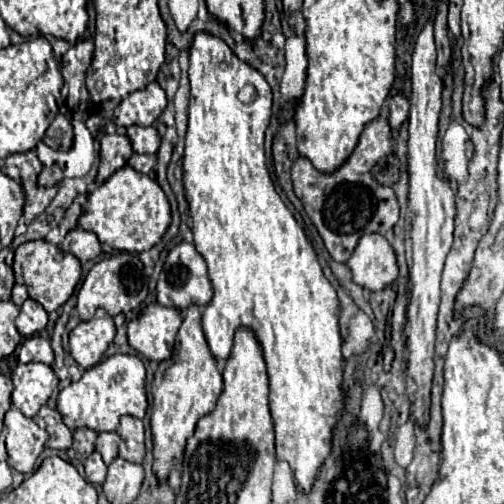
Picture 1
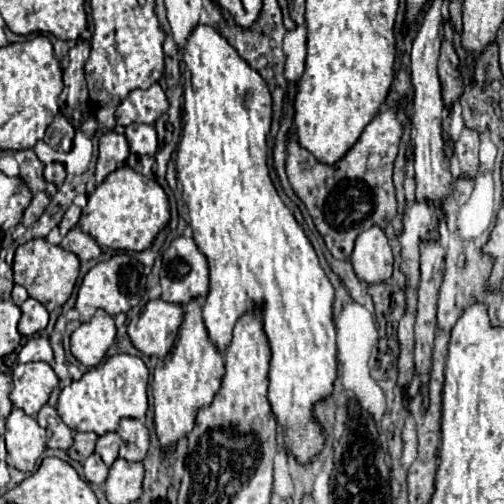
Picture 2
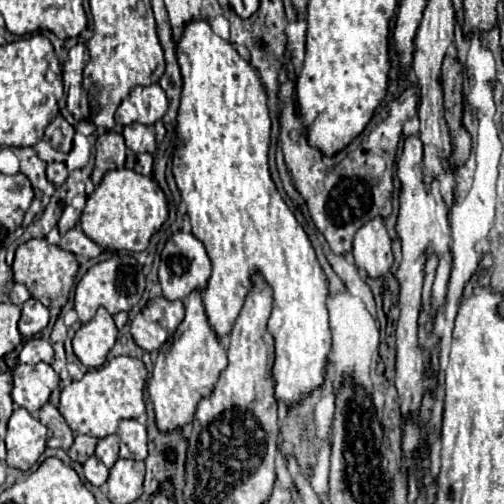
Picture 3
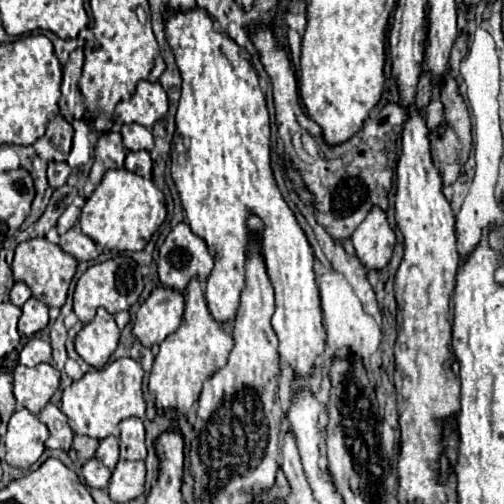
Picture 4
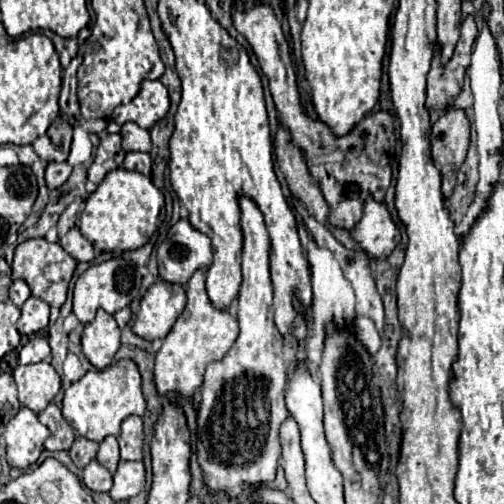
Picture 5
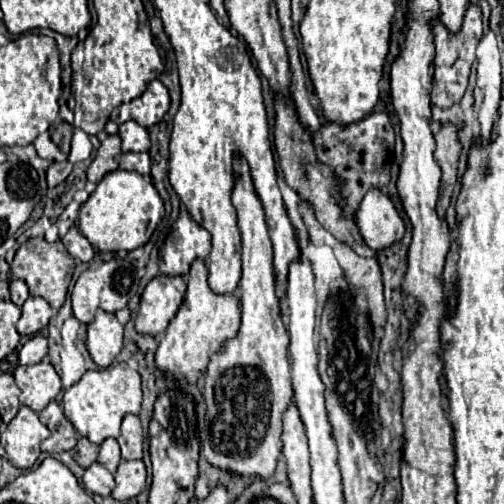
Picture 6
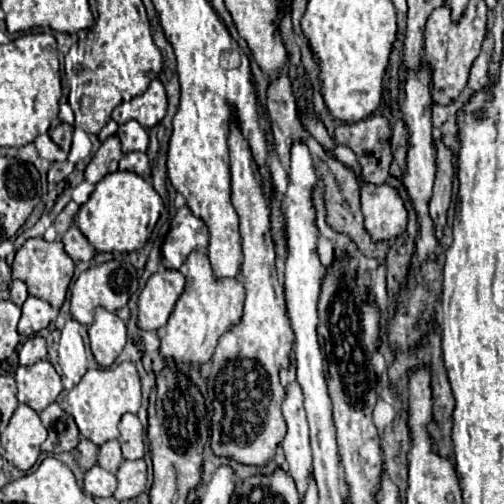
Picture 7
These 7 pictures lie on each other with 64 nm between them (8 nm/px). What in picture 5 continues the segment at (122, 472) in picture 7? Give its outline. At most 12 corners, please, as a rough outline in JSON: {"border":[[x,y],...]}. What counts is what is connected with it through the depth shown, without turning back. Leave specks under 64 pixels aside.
{"border":[[120,460],[110,496],[130,500],[144,488],[144,464]]}

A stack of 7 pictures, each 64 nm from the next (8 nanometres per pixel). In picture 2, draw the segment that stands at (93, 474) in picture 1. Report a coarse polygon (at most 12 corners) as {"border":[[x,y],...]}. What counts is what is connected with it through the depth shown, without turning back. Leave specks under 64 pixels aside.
{"border":[[100,454],[88,456],[84,476],[92,484],[104,484],[108,466]]}

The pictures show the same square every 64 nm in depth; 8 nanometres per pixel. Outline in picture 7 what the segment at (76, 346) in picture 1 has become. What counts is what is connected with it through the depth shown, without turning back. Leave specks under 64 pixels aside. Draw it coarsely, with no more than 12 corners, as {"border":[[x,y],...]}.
{"border":[[104,308],[88,334],[100,366],[126,344],[126,324]]}

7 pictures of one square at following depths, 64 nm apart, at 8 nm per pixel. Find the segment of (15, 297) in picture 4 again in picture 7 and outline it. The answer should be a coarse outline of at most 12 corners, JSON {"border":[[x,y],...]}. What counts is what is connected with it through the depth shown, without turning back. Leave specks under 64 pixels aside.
{"border":[[14,280],[10,300],[18,306],[28,298],[26,284]]}

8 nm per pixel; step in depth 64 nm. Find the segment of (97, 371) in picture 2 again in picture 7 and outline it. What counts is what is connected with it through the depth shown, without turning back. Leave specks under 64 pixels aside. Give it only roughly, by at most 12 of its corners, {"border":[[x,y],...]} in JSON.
{"border":[[132,362],[88,370],[66,412],[94,444],[140,408]]}

